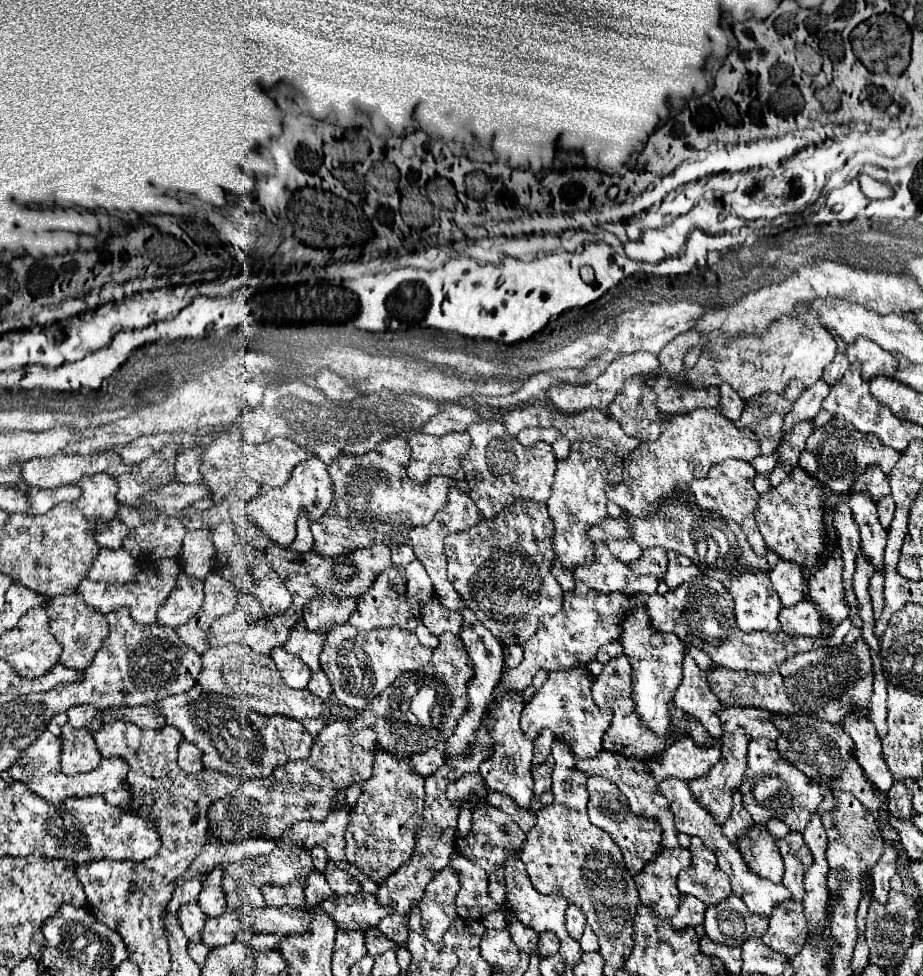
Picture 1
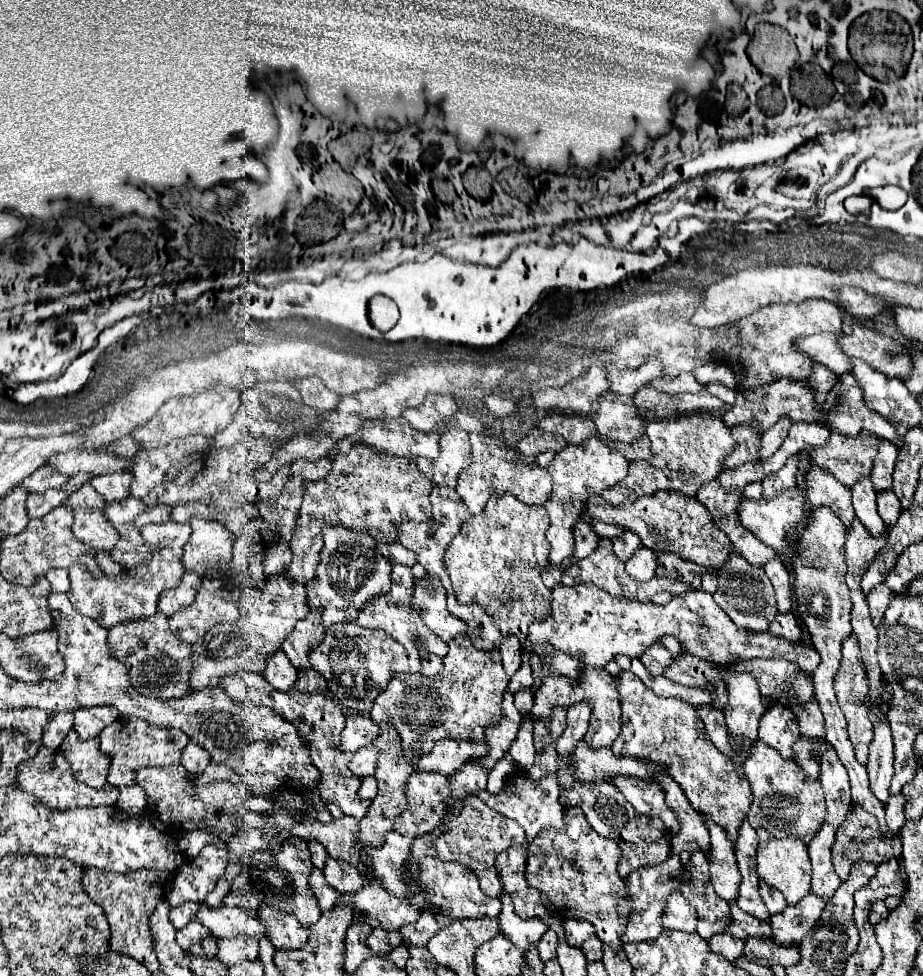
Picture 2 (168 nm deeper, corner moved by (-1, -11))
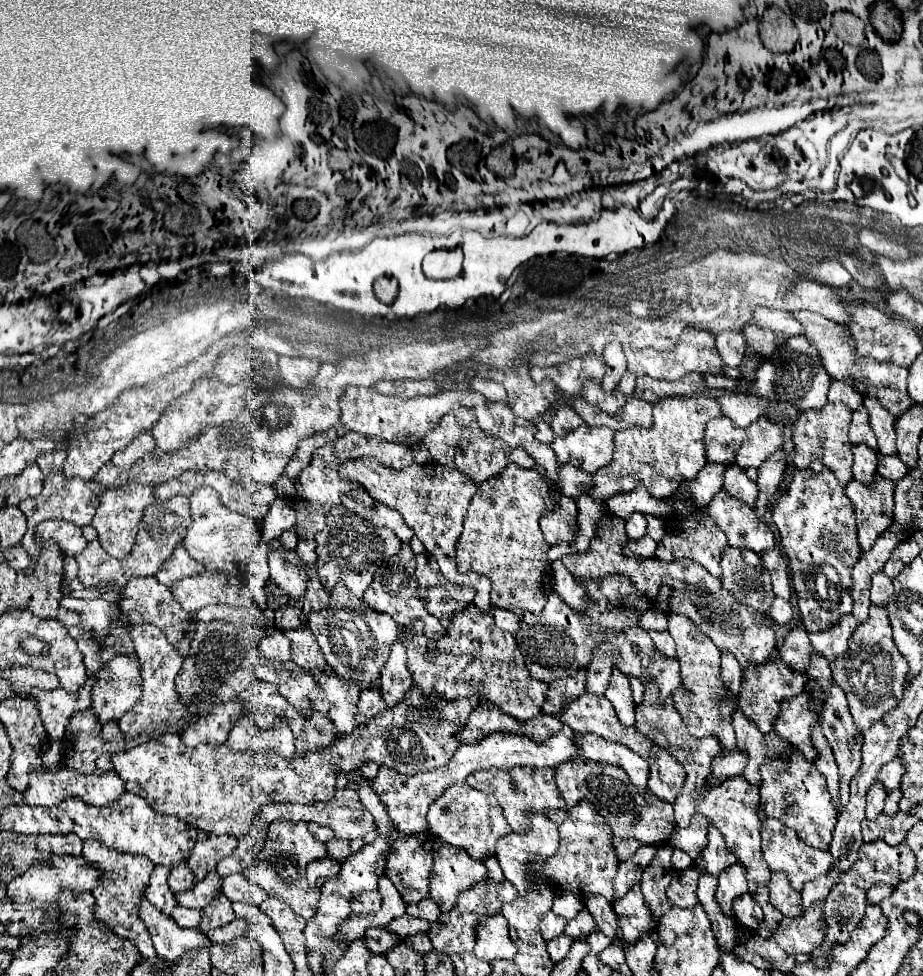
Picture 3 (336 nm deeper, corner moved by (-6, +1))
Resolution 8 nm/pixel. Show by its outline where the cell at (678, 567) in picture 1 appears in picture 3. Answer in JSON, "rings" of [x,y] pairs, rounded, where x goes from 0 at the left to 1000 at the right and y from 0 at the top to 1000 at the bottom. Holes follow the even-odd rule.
{"rings":[[[761,520],[754,527],[750,525],[743,531],[730,533],[728,537],[724,537],[719,551],[711,559],[711,572],[719,574],[719,576],[728,576],[735,572],[748,572],[748,574],[754,574],[756,578],[761,578],[765,584],[769,584],[769,588],[780,592],[780,568],[787,557],[789,557],[789,553],[784,549],[784,545],[765,527],[765,520]]]}

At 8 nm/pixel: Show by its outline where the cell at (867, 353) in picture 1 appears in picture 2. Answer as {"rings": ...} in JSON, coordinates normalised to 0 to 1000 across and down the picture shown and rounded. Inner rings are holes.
{"rings":[[[879,344],[879,346],[866,346],[863,348],[866,359],[876,361],[879,367],[898,379],[902,379],[907,385],[913,385],[915,381],[924,379],[922,367],[911,359],[905,346],[900,344]]]}

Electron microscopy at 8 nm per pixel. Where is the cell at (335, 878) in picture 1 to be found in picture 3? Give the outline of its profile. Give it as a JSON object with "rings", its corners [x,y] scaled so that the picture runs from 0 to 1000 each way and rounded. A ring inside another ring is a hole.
{"rings":[[[360,859],[353,863],[353,869],[355,869],[355,877],[364,879],[364,881],[373,881],[377,875],[386,875],[397,863],[390,859],[390,861],[381,861],[381,863],[373,863],[373,861],[366,861],[366,859]]]}

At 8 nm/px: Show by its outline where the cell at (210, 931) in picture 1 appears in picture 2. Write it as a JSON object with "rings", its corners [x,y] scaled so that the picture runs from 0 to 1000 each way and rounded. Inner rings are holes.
{"rings":[[[207,945],[205,949],[192,955],[192,965],[194,969],[198,969],[198,973],[205,973],[209,967],[220,965],[222,961],[231,961],[231,957],[218,945]]]}

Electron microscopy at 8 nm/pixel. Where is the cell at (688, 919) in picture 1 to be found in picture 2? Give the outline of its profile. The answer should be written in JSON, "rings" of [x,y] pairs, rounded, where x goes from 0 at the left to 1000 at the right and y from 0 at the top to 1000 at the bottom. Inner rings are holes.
{"rings":[[[729,912],[723,920],[723,932],[718,936],[720,953],[753,955],[755,945],[757,945],[757,941],[755,941],[753,930],[744,926],[744,922],[736,916],[736,912]]]}

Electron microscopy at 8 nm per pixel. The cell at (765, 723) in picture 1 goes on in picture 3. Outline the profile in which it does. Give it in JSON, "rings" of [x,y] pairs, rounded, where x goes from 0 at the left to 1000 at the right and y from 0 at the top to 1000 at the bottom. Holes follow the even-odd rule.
{"rings":[[[867,711],[858,719],[849,719],[849,727],[845,730],[845,736],[841,736],[839,750],[865,766],[873,779],[882,781],[886,777],[886,768],[880,762],[878,746],[884,738],[886,734],[878,725],[875,711]]]}

